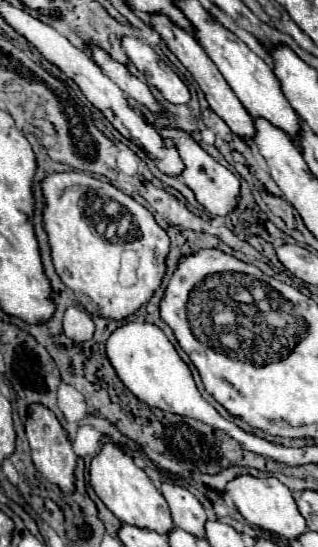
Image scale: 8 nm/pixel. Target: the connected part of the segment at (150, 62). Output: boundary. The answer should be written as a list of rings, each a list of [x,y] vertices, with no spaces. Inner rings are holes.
[[[123,38],[121,46],[127,58],[135,64],[139,72],[147,76],[147,80],[163,94],[163,98],[171,104],[187,104],[189,90],[181,82],[181,78],[153,52],[153,48],[139,38]]]

